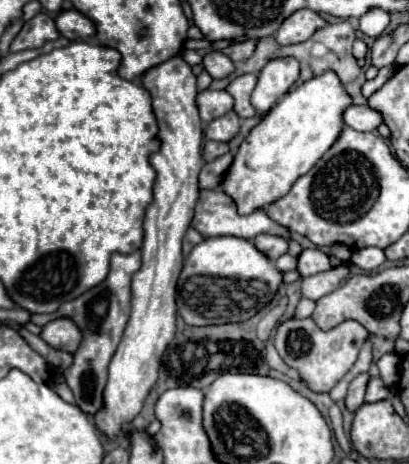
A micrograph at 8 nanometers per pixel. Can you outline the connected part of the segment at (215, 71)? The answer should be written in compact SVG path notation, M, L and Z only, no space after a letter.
M211 51L211 53L207 53L205 57L203 57L203 67L209 71L209 75L213 77L213 79L223 79L223 77L227 77L229 73L233 73L233 61L227 57L227 55L223 55L221 51Z

